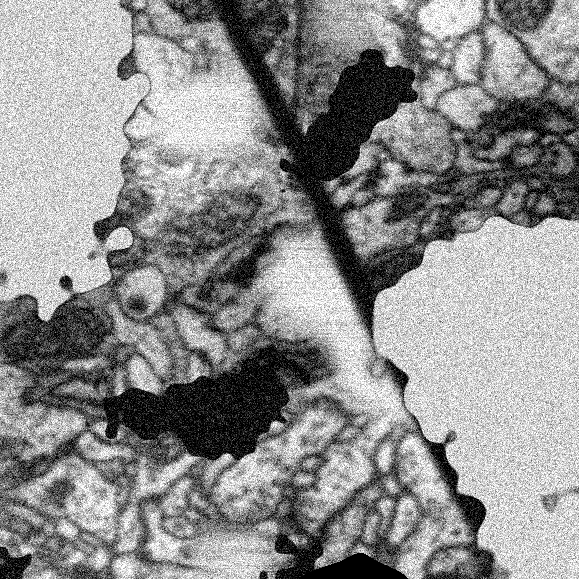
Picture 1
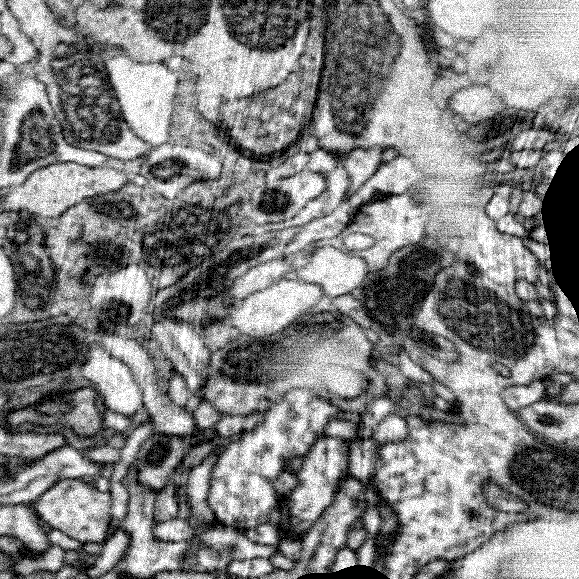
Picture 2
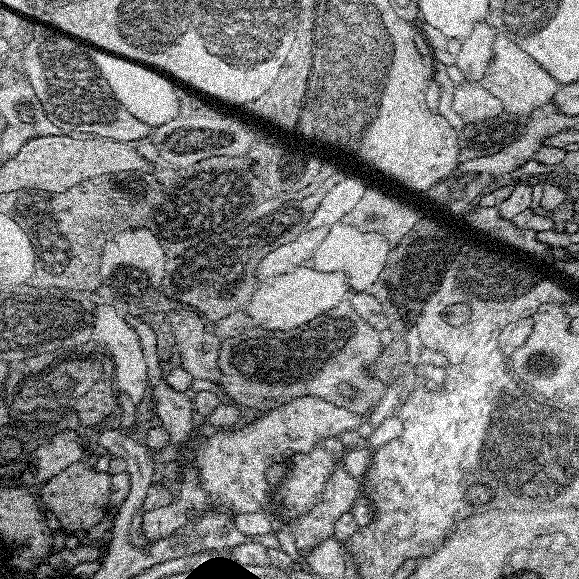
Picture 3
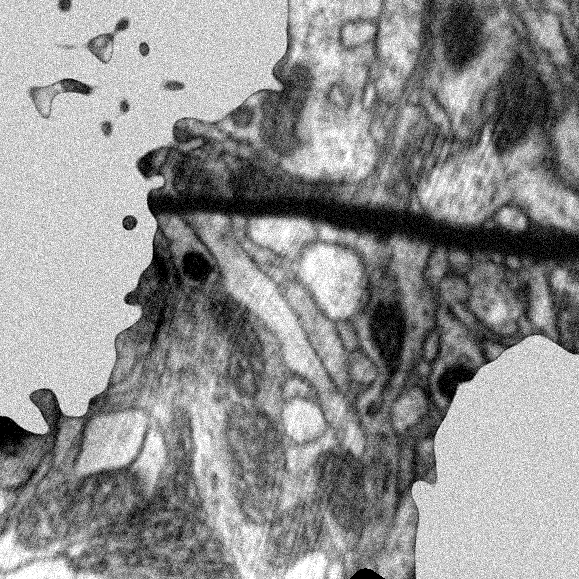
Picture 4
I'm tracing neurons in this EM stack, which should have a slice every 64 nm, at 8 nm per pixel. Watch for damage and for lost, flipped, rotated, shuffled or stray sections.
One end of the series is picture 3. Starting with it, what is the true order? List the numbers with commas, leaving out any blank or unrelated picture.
3, 2, 1, 4

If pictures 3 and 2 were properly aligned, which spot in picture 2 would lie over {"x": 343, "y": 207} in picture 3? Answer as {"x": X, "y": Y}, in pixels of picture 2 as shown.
{"x": 328, "y": 232}

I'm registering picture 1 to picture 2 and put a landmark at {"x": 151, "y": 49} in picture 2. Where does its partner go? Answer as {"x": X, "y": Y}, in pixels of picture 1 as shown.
{"x": 168, "y": 25}

